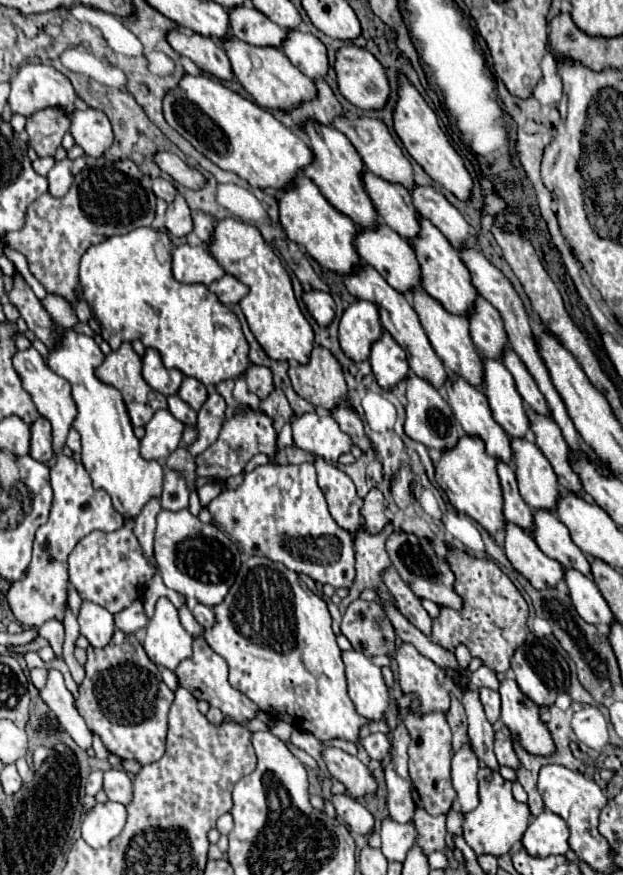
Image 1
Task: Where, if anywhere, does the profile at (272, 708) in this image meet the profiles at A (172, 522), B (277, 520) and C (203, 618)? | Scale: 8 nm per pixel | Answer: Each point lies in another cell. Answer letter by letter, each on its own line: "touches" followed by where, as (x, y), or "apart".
A: touches (232, 584)
B: touches (274, 561)
C: touches (215, 619)

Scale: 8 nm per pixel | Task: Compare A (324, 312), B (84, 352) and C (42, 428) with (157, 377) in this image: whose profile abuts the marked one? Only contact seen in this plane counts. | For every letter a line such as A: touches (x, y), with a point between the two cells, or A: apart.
A: apart
B: apart
C: apart

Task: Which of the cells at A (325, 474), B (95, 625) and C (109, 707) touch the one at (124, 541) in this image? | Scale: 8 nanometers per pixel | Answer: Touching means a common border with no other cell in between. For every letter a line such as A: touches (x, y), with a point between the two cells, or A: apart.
A: apart
B: touches (99, 605)
C: apart

